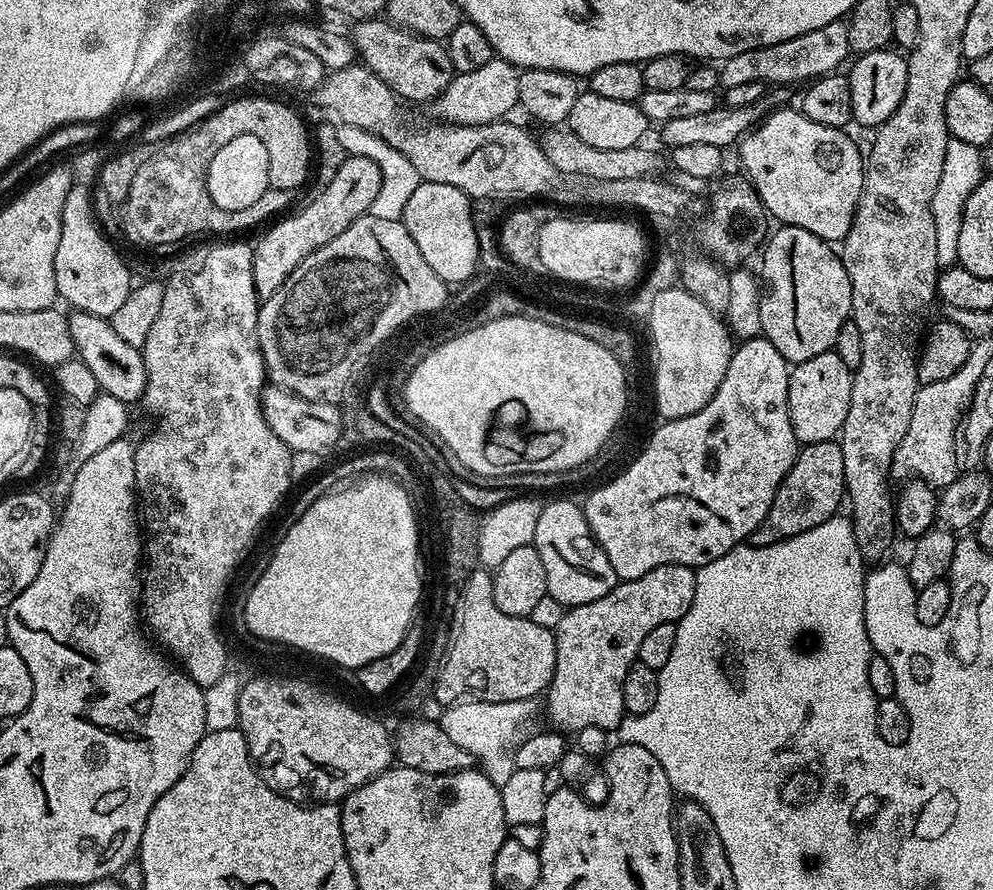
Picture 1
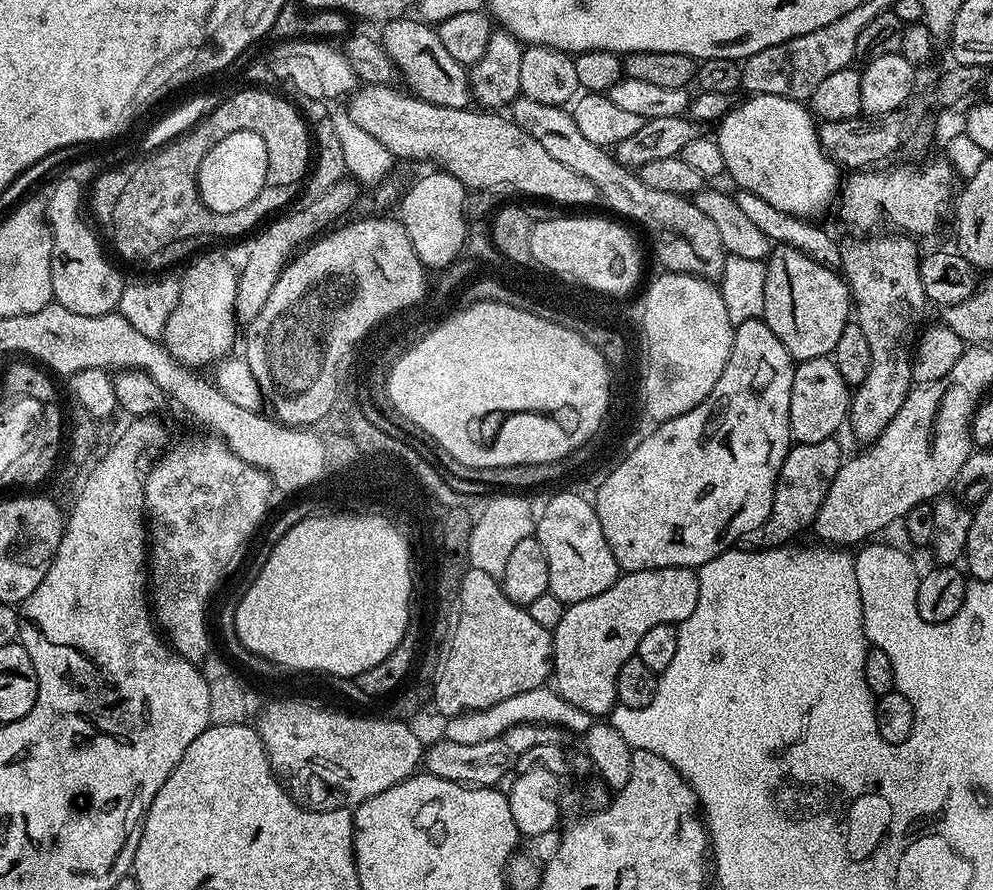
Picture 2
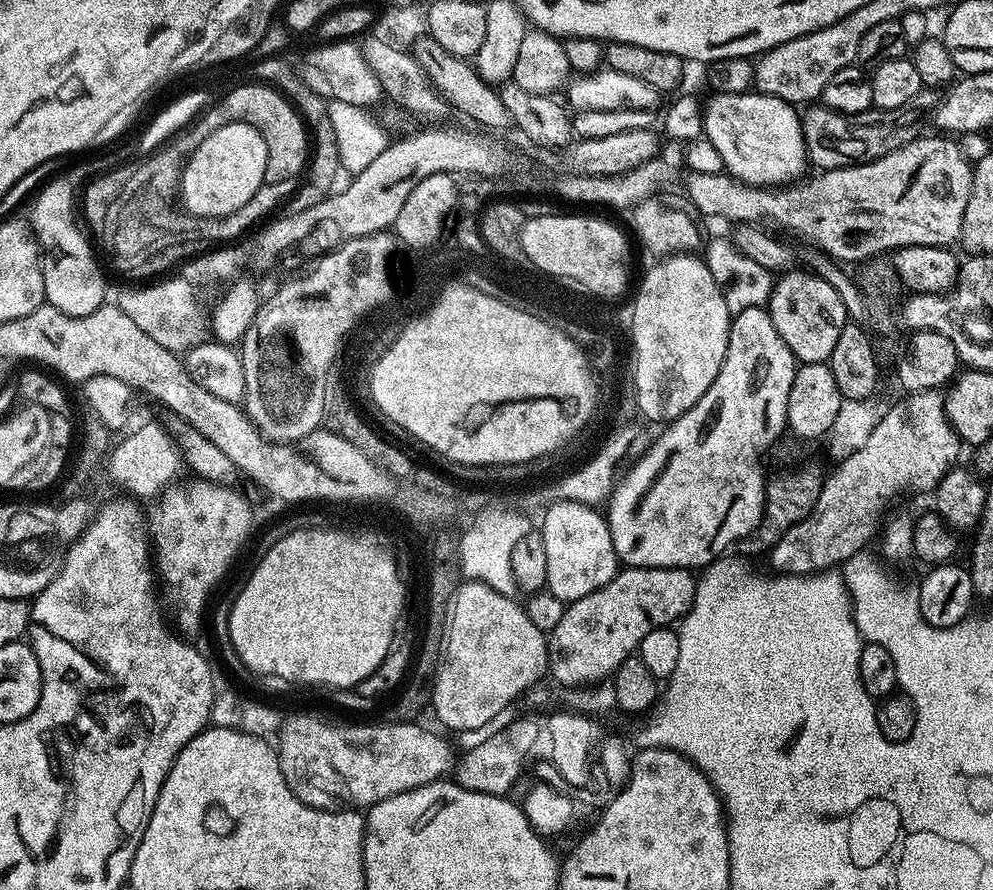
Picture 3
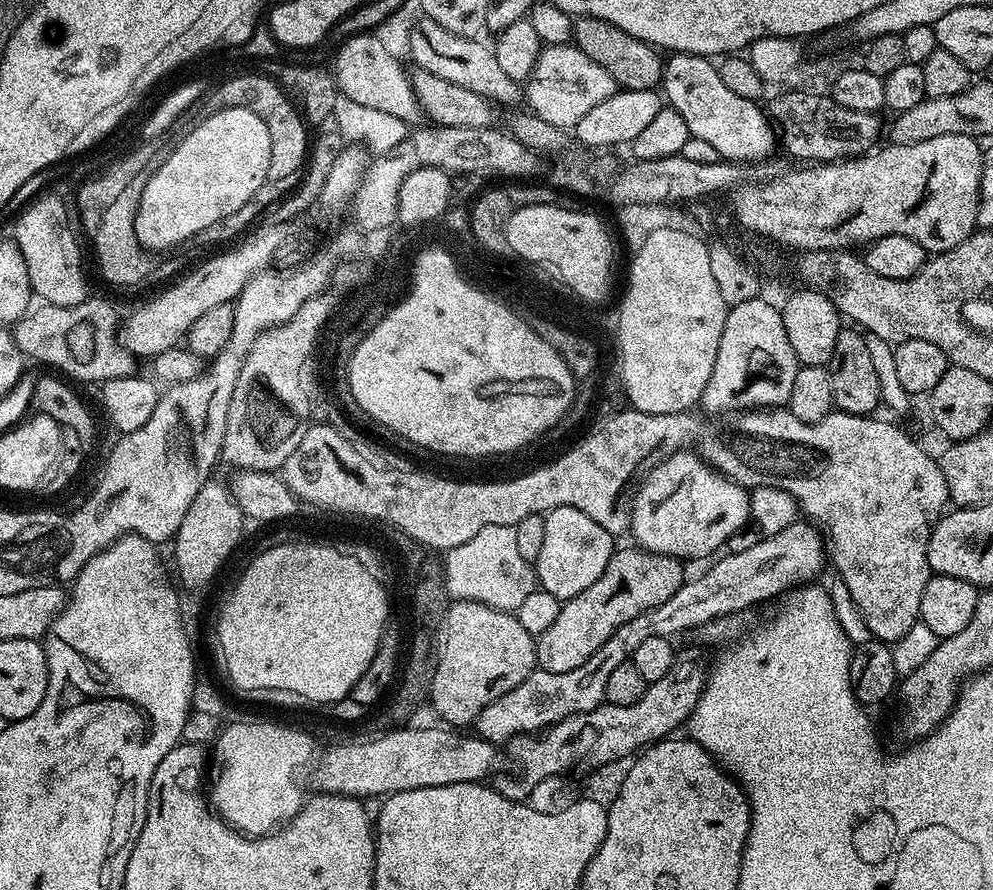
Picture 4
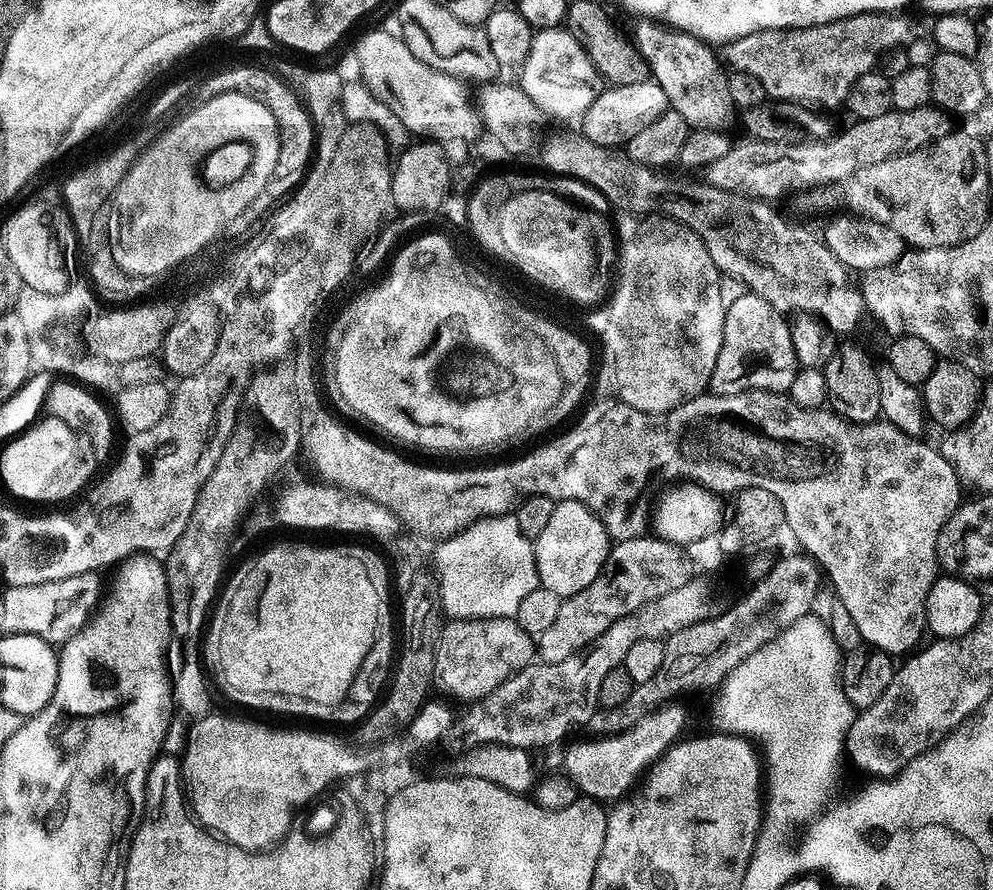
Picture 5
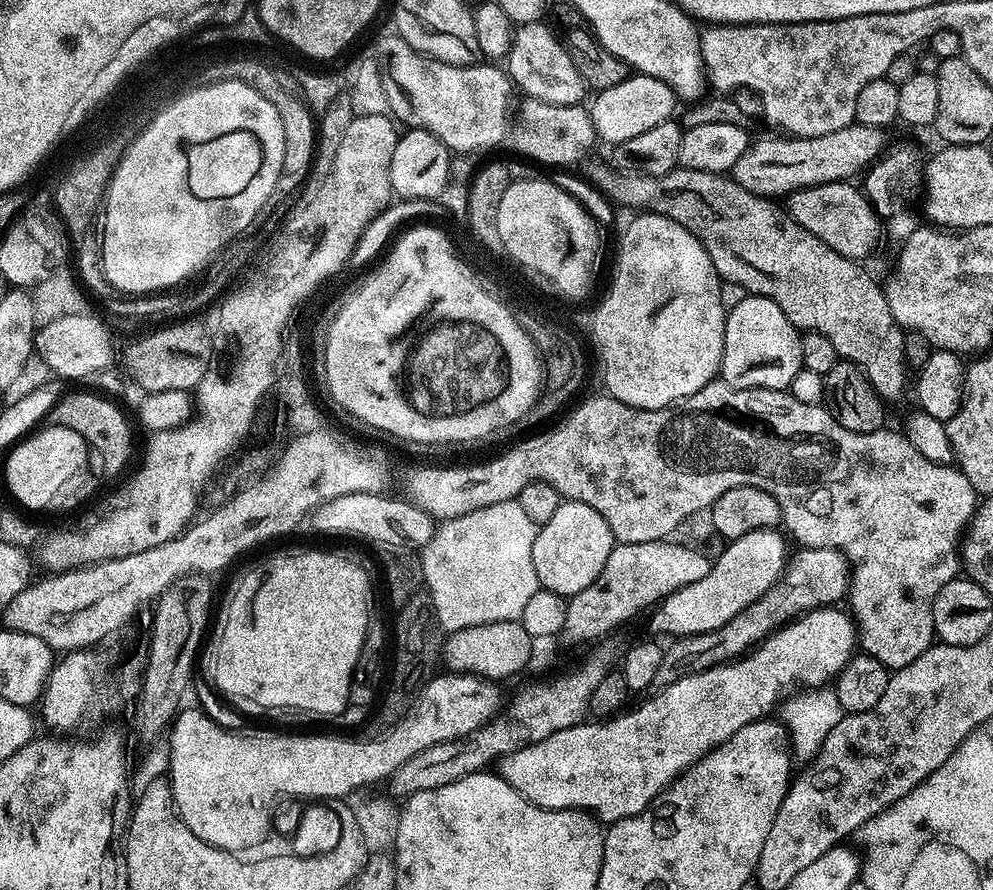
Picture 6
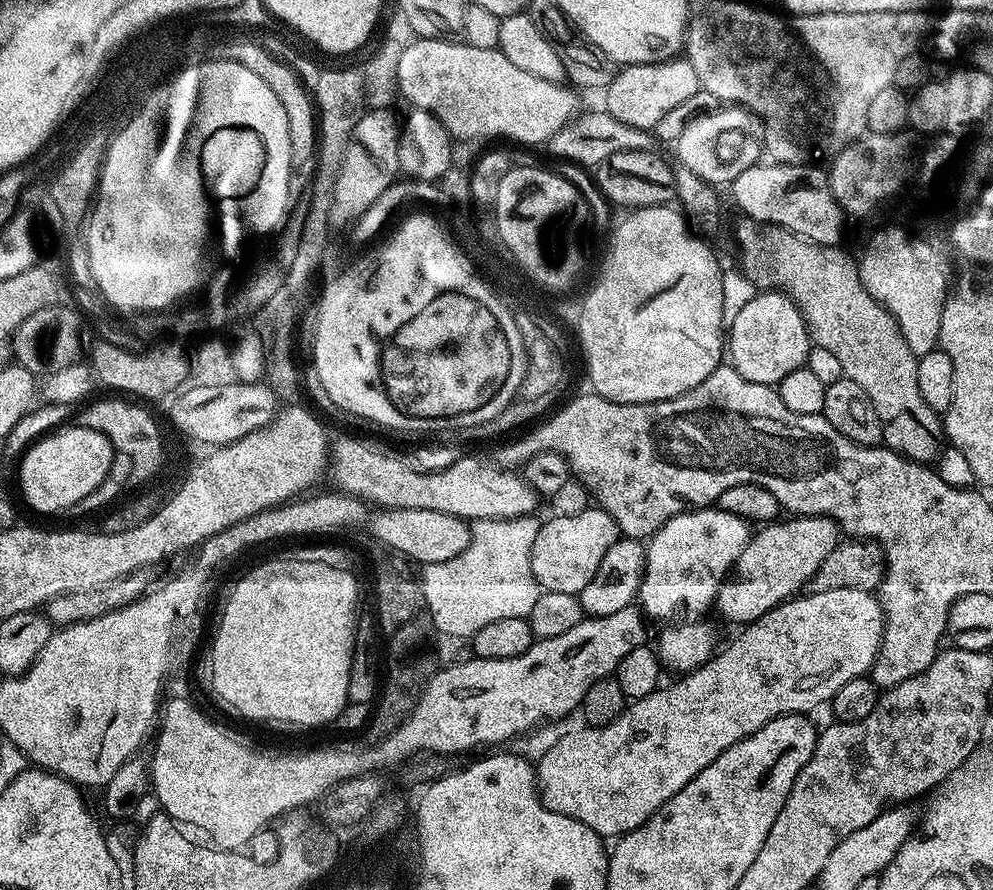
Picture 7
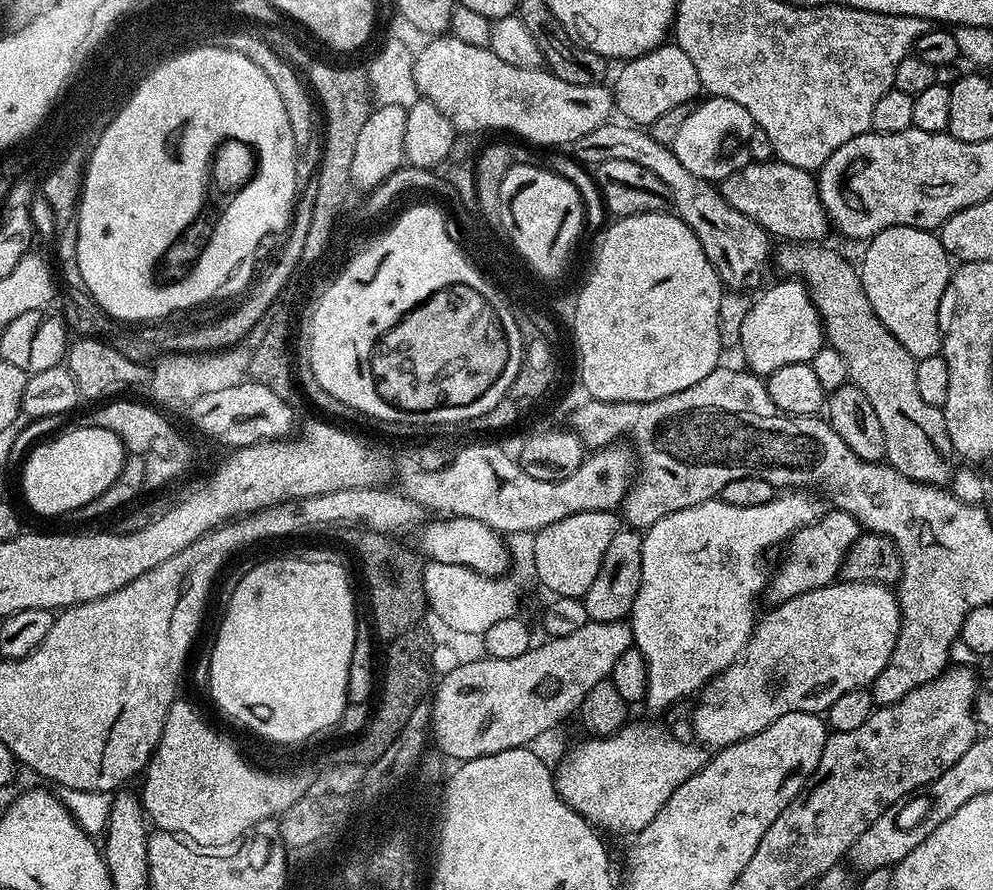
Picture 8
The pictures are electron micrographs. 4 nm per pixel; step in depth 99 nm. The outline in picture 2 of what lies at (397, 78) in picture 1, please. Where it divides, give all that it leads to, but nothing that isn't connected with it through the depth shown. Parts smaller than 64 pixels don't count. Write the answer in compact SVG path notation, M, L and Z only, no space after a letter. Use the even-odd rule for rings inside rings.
M401 18L387 21L383 25L384 33L379 33L380 45L392 59L392 67L404 75L407 91L420 100L434 106L467 108L473 103L470 76L465 65L454 62L450 54L442 47L433 25L419 19Z

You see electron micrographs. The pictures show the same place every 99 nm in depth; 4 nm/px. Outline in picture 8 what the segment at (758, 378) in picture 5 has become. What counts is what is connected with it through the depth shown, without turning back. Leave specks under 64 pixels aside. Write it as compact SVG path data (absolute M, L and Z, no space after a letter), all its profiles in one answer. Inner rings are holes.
M780 278L777 284L770 284L759 293L760 297L751 301L751 308L742 322L738 345L738 352L749 364L745 365L761 378L782 366L811 362L814 354L826 344L824 325L820 323L812 294L804 287L803 279Z

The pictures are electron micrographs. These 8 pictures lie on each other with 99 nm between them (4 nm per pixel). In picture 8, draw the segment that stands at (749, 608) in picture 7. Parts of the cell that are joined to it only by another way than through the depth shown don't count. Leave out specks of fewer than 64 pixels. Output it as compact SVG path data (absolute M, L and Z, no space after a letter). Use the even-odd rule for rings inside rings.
M839 510L825 511L812 524L808 524L805 528L799 528L792 536L791 540L787 541L786 549L788 548L788 557L780 564L780 569L771 573L766 589L767 599L772 599L773 605L778 605L783 600L794 598L798 594L806 594L810 590L818 590L825 588L827 584L833 583L840 576L840 567L846 558L846 554L850 550L850 546L854 546L854 542L862 534L860 523L845 512Z

